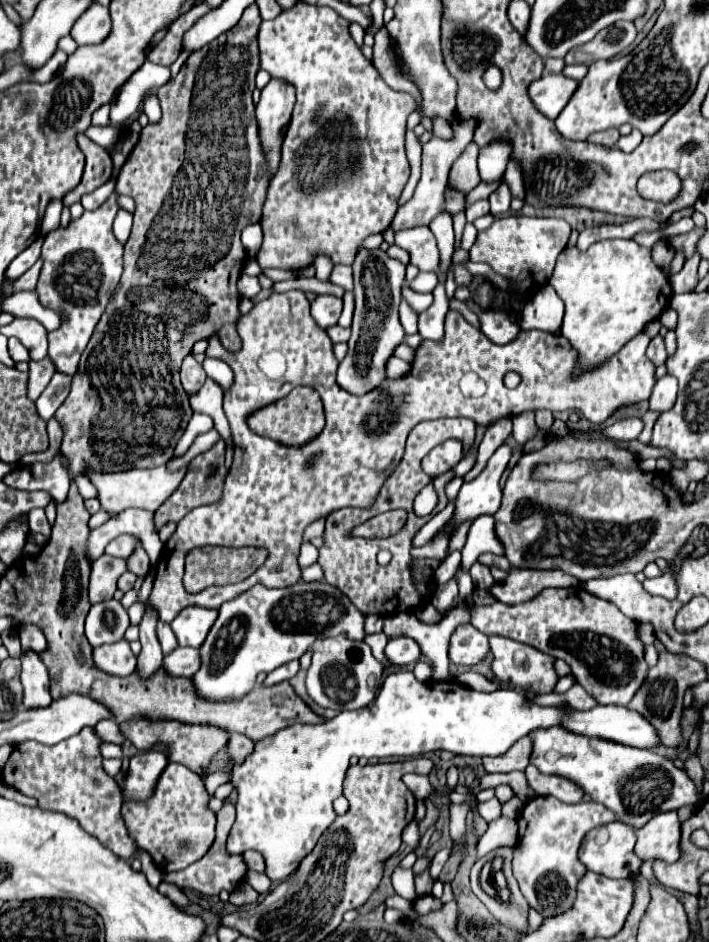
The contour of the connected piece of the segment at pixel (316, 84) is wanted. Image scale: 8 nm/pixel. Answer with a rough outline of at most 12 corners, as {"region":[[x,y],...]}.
{"region":[[331,7],[259,29],[295,87],[261,267],[351,265],[409,179],[393,91]]}

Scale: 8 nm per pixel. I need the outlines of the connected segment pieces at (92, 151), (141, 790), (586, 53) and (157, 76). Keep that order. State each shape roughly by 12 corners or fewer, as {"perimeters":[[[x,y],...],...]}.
{"perimeters":[[[77,133],[77,145],[87,159],[81,183],[63,205],[107,183],[113,173],[111,155]],[[163,751],[131,757],[127,799],[145,799],[167,765]],[[619,21],[587,45],[571,49],[565,63],[591,65],[633,43],[637,29]],[[147,61],[119,89],[111,125],[137,111],[143,95],[171,79],[169,67]]]}

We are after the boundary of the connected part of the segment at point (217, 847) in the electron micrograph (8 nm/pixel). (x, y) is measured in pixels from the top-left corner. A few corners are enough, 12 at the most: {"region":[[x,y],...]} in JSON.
{"region":[[235,805],[215,813],[217,837],[203,859],[163,881],[203,895],[231,893],[245,879],[243,855],[225,847]]}

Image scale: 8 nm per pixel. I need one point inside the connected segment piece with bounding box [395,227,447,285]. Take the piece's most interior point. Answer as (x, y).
(420, 243)

